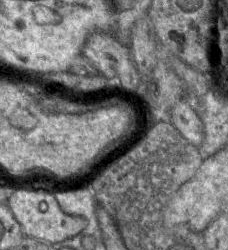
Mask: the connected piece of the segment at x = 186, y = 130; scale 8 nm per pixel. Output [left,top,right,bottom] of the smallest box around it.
[170,99,204,147]

